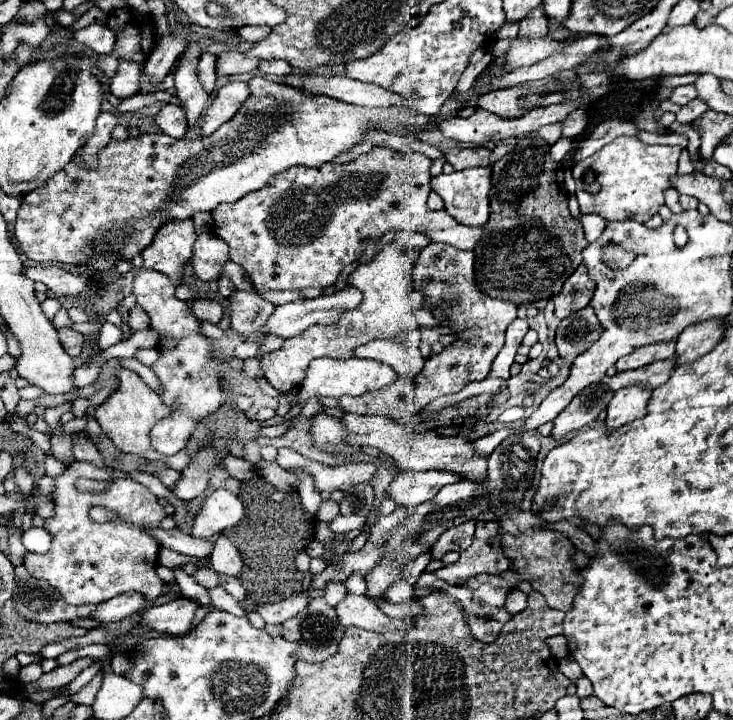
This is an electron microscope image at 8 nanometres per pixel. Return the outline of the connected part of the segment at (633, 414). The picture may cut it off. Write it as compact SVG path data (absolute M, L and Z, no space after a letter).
M644 384L626 386L618 390L608 404L606 428L624 426L636 418L644 418L650 396L652 396L652 390L648 390Z

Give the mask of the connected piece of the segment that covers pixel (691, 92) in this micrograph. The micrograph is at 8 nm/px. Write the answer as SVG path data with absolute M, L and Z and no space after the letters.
M678 86L674 92L672 92L672 102L676 104L688 104L690 100L696 98L696 88L694 86Z

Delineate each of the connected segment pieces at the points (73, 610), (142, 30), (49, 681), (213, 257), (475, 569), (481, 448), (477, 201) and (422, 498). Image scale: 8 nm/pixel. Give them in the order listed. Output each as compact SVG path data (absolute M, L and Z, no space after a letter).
M18 564L16 568L16 580L14 580L14 594L12 602L18 614L22 614L26 620L32 622L70 622L76 618L88 618L94 606L70 606L66 604L52 586L48 586L44 580L36 580L30 576L30 572L24 568L24 564Z
M126 6L108 12L104 22L116 34L116 46L110 54L102 54L96 58L102 74L112 78L118 70L118 60L122 58L136 62L144 70L148 56L156 48L154 16Z
M78 658L78 660L72 662L72 664L58 666L58 668L52 670L50 674L42 674L36 684L38 684L38 688L58 688L58 686L64 686L64 684L70 684L84 668L88 668L92 662L94 662L92 658Z
M206 232L196 238L192 250L192 268L200 280L216 280L228 260L228 246L216 234Z
M496 520L476 522L476 536L470 548L460 554L456 564L448 564L442 570L434 572L438 578L444 578L450 584L460 584L462 580L476 574L502 574L510 568L508 560L500 546L500 528Z
M496 430L496 432L492 432L492 434L488 434L488 436L484 436L484 438L480 438L480 440L476 440L474 442L474 446L476 446L476 452L482 452L482 454L492 454L492 450L502 442L502 440L506 440L508 436L512 436L512 434L518 434L518 430Z
M472 168L432 178L432 190L444 200L446 212L460 224L484 226L488 220L490 168Z
M400 472L388 486L386 494L406 508L414 508L432 500L446 484L458 482L456 474L448 472Z

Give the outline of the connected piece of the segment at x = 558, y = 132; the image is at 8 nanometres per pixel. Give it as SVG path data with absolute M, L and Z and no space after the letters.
M552 124L552 126L542 126L540 130L536 130L538 136L542 136L550 146L562 136L562 124Z

